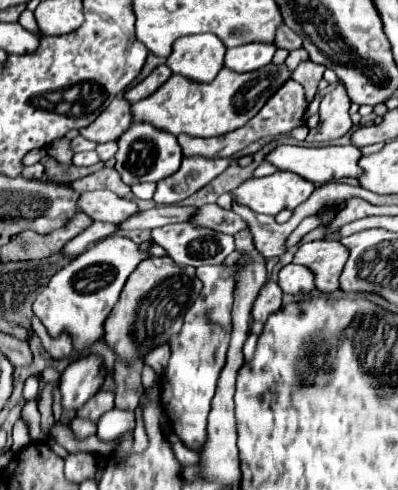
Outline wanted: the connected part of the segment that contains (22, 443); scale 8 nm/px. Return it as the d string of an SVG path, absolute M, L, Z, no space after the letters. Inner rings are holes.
M19 418L12 431L13 444L11 450L14 453L20 452L22 449L31 444L32 439L29 435L29 428L22 418Z

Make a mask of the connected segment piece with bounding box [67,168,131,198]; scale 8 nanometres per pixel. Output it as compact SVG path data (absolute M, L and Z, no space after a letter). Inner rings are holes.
M101 168L99 172L93 172L93 174L85 176L85 178L79 178L75 182L67 184L67 186L71 186L79 194L87 192L87 190L111 190L121 198L131 196L131 188L125 182L121 182L115 168Z

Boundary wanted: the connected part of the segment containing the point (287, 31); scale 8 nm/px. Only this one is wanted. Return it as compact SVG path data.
M281 26L281 30L277 30L277 48L285 48L285 50L295 50L295 48L301 48L303 42L301 38L287 26Z

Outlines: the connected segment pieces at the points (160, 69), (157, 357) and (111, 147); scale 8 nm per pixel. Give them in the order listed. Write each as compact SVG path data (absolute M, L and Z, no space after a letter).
M165 64L157 66L143 82L139 82L137 86L133 86L133 88L129 88L129 90L125 92L125 100L133 104L133 102L137 102L137 100L143 100L143 98L151 96L169 76L171 76L171 70L169 70Z
M161 344L161 346L157 346L157 350L153 350L145 356L145 364L149 364L157 374L161 374L169 362L169 356L171 356L169 344Z
M105 142L105 144L97 144L97 154L99 154L99 158L103 160L103 162L107 162L109 158L113 158L115 156L115 152L117 152L117 144L115 142Z

